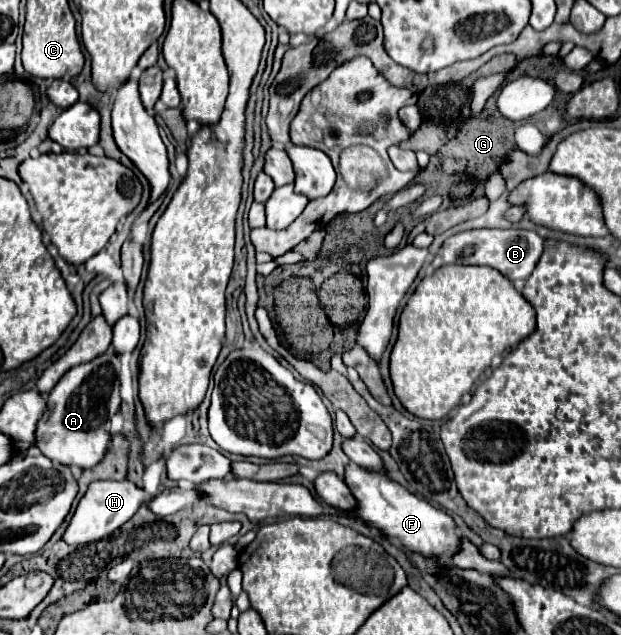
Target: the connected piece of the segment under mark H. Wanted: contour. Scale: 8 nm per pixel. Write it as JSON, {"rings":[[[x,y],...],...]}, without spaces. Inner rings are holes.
{"rings":[[[96,481],[88,487],[86,495],[80,499],[76,513],[64,533],[64,541],[70,545],[86,545],[90,541],[98,541],[110,533],[114,533],[120,525],[130,521],[130,517],[142,507],[148,505],[154,495],[146,493],[142,487],[130,481]]]}

